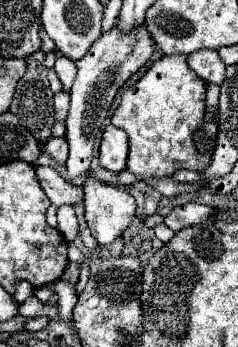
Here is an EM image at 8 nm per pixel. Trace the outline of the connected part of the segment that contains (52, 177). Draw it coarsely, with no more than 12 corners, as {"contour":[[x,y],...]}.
{"contour":[[35,165],[43,191],[55,207],[75,205],[83,189],[69,185],[53,167]]}

